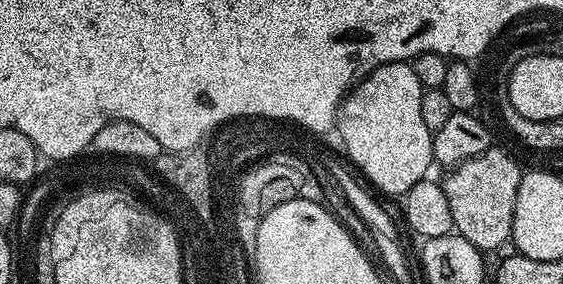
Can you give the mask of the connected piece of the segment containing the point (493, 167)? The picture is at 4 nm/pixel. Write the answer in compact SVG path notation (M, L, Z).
M498 146L486 148L479 156L469 158L465 162L455 165L446 173L447 177L442 177L441 183L445 194L449 198L449 210L453 213L454 231L460 236L464 236L473 246L477 246L479 251L490 254L494 248L505 245L511 239L513 230L513 206L517 206L517 186L521 182L524 169L515 165L515 160L507 152L502 152Z

